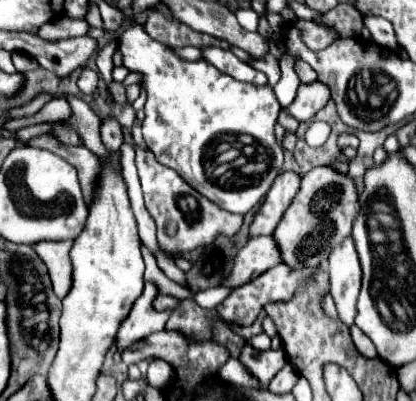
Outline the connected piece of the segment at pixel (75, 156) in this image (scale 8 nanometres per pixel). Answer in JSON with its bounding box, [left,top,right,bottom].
[29,134,101,206]

